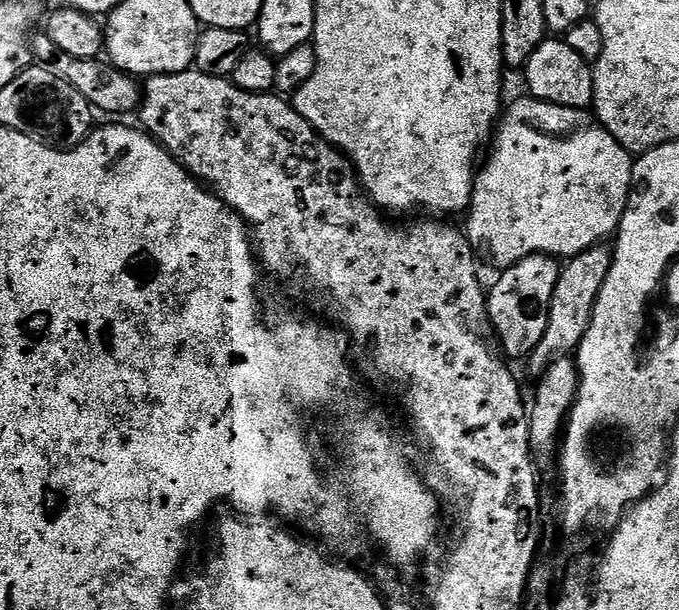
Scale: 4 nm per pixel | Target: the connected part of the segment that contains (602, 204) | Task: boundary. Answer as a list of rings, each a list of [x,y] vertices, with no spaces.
[[[525,98],[525,100],[516,100],[512,105],[507,105],[506,111],[501,115],[498,121],[498,127],[494,132],[494,139],[491,141],[490,149],[492,153],[483,161],[482,167],[477,171],[475,181],[472,185],[472,202],[466,213],[468,219],[468,228],[466,235],[468,241],[474,246],[484,244],[488,251],[488,256],[494,263],[500,264],[501,269],[506,269],[511,264],[522,262],[522,258],[531,256],[551,256],[553,258],[571,258],[580,252],[585,252],[588,248],[597,247],[604,239],[611,237],[616,229],[620,227],[620,219],[626,210],[628,201],[628,191],[632,185],[632,166],[634,163],[633,153],[627,148],[622,147],[620,143],[610,135],[605,128],[600,125],[591,111],[582,108],[567,108],[557,104],[547,104],[541,100]]]

